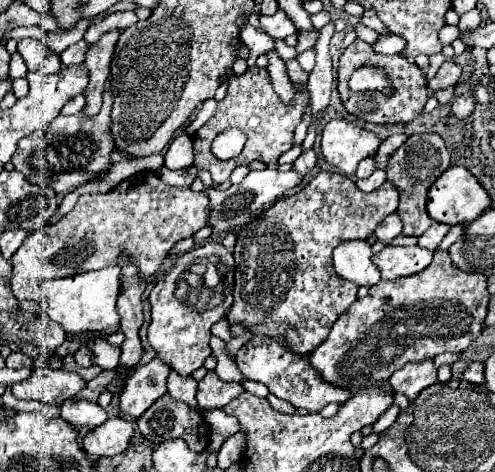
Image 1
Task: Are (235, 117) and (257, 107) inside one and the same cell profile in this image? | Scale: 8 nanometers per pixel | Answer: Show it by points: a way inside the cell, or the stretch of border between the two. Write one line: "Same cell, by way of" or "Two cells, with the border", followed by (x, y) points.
Same cell, by way of (246, 114)

